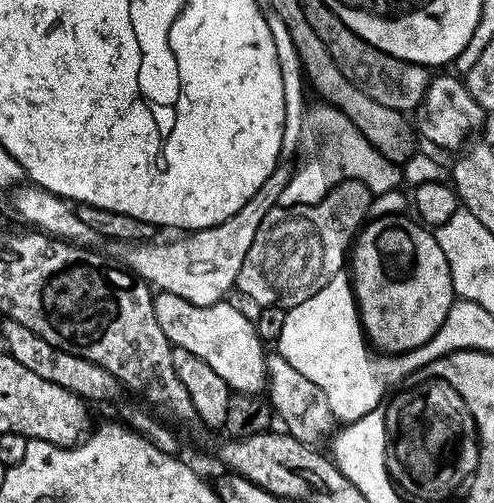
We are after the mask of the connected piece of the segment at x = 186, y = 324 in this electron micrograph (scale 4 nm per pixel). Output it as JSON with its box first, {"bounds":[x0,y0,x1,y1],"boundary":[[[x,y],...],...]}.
{"bounds":[154,291,268,392],"boundary":[[[159,291],[154,296],[156,322],[160,322],[160,330],[164,330],[164,334],[173,347],[189,350],[190,353],[196,354],[196,358],[208,362],[208,366],[212,366],[212,370],[216,370],[216,374],[220,374],[220,378],[224,378],[224,382],[231,390],[234,392],[254,392],[258,390],[258,387],[263,387],[266,384],[266,357],[268,352],[267,349],[262,349],[262,340],[258,337],[260,332],[255,327],[255,321],[251,317],[246,317],[236,305],[226,303],[219,302],[208,306],[196,306],[176,294]]]}

